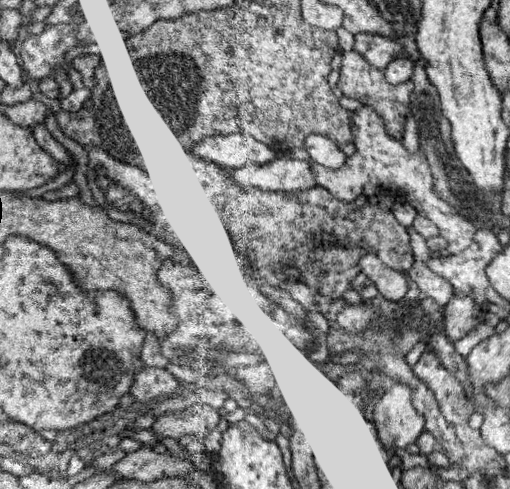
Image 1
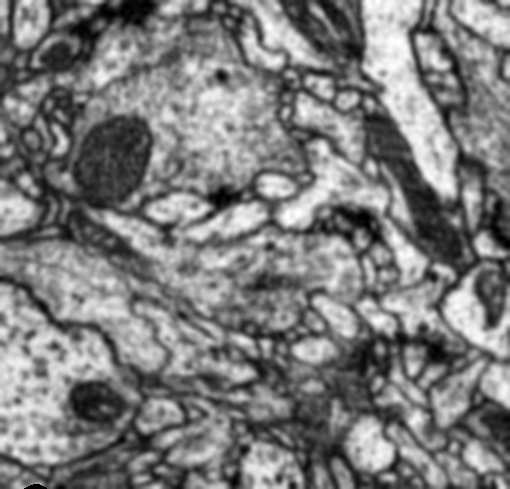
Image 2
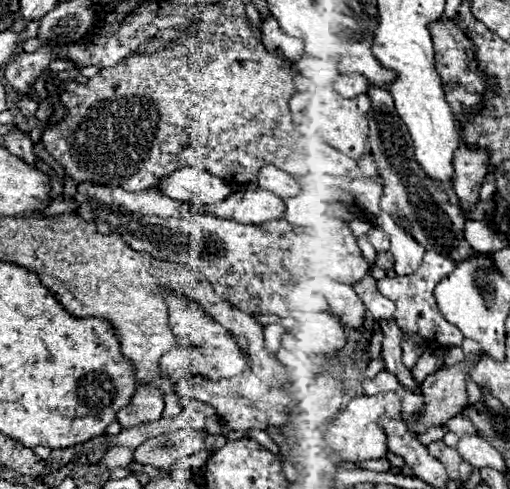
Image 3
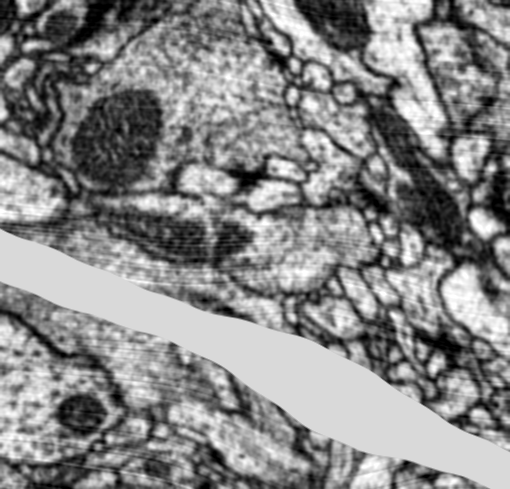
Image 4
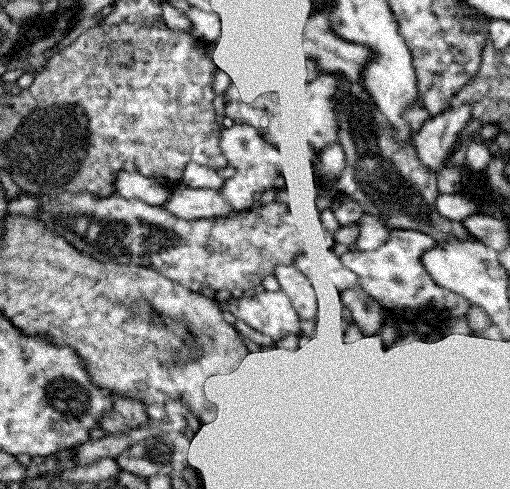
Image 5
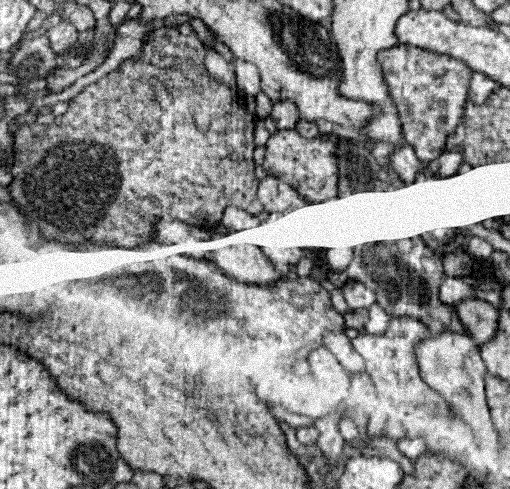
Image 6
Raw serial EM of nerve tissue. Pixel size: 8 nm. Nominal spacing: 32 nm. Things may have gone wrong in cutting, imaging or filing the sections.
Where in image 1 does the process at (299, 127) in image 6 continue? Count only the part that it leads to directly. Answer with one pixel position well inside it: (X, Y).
(400, 70)

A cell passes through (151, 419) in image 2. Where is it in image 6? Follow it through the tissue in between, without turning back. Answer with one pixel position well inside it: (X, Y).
(144, 484)

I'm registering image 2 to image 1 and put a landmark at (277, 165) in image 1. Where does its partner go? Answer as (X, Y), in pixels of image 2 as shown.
(216, 215)

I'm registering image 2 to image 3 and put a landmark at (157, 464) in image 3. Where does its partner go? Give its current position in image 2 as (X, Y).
(189, 466)

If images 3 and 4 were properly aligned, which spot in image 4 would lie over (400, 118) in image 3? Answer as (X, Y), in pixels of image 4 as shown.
(399, 116)

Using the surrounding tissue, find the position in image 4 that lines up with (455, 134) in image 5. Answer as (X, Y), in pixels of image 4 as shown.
(486, 149)

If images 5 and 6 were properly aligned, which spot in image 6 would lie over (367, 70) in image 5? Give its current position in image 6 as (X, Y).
(361, 125)

